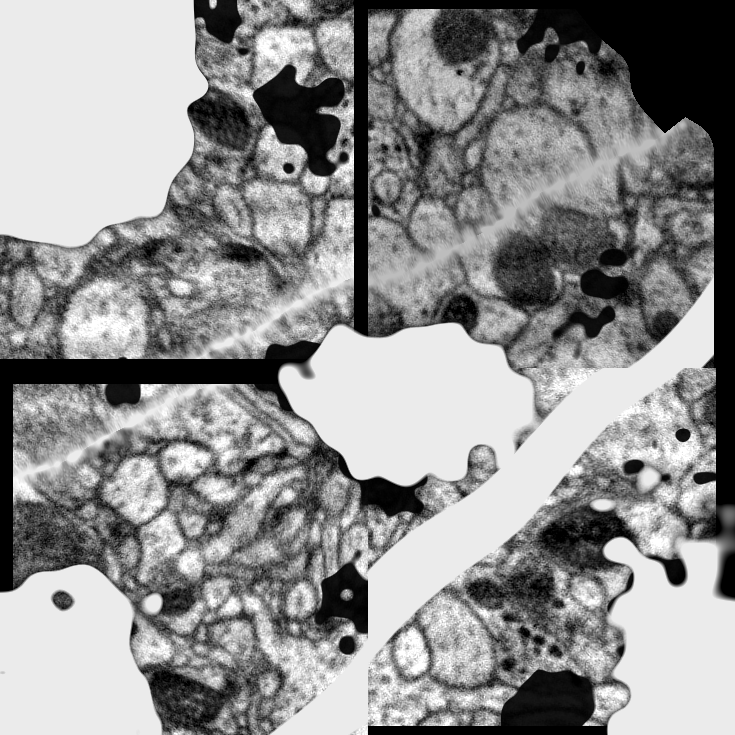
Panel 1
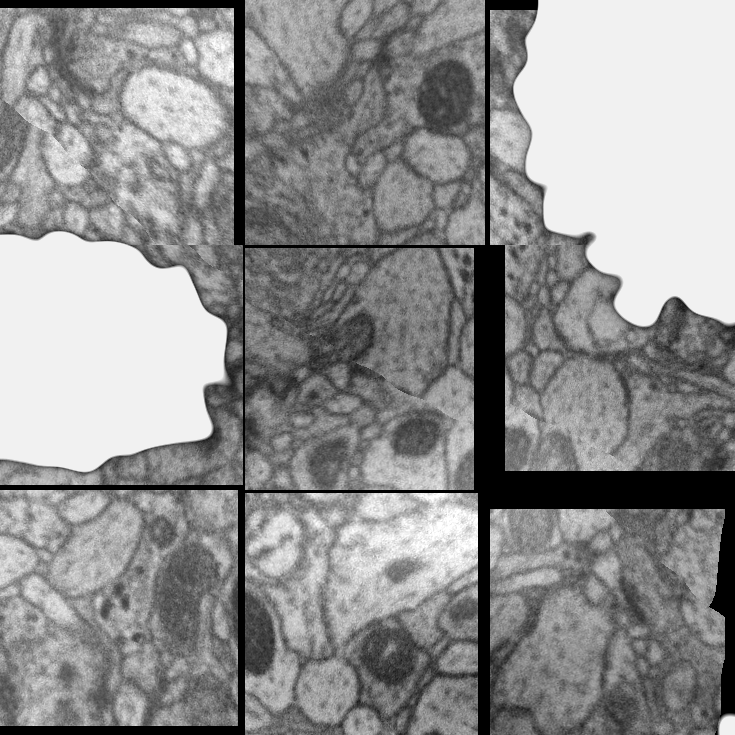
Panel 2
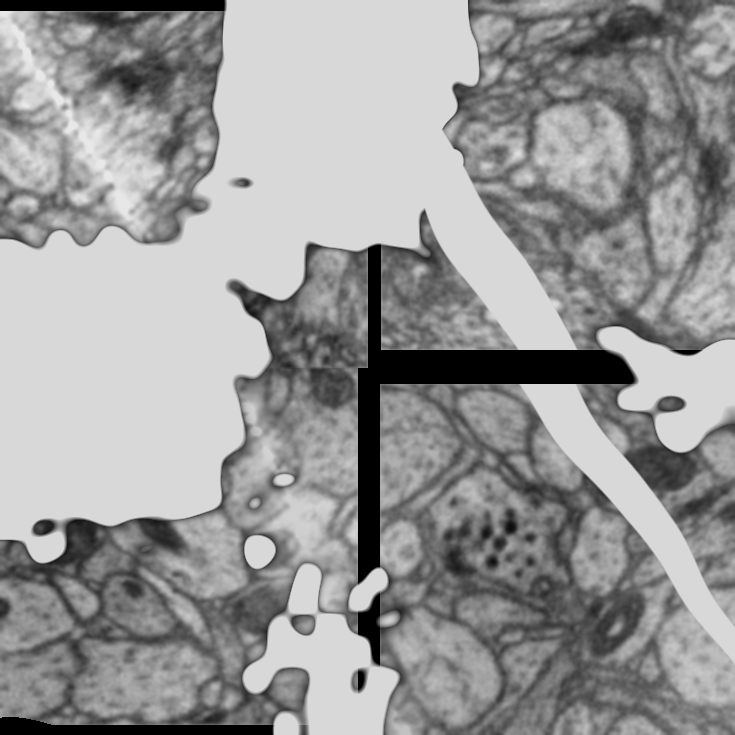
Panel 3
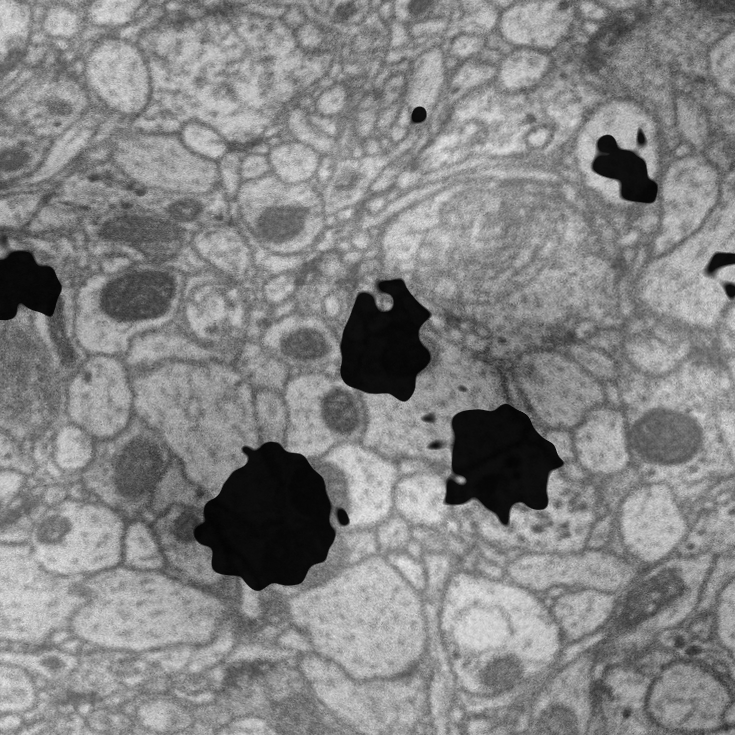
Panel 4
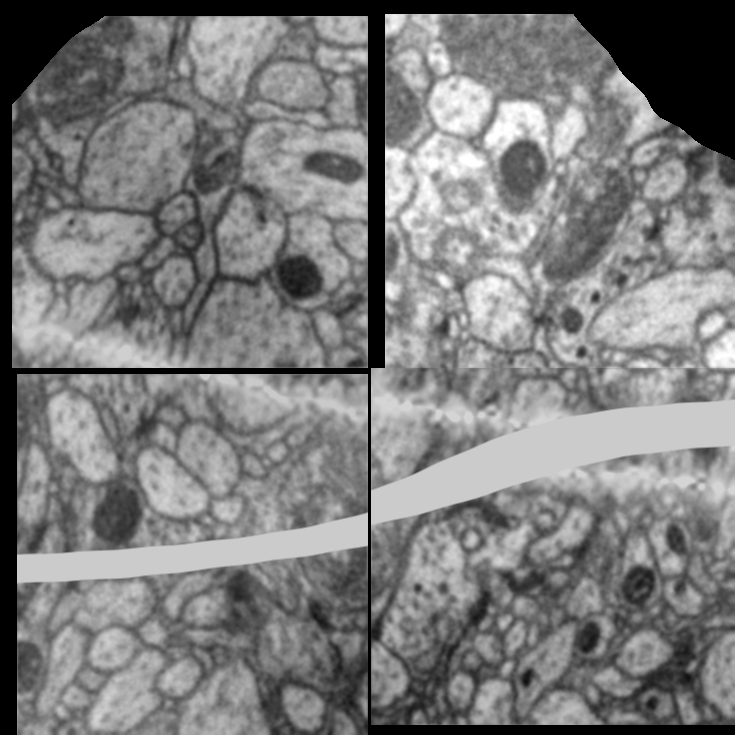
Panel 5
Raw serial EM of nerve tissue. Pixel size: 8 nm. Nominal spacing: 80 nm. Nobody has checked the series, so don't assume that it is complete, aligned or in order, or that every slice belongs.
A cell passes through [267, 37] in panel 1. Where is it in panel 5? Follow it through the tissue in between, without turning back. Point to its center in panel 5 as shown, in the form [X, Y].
[75, 429]

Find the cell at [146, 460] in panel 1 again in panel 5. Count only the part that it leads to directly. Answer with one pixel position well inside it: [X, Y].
[489, 719]

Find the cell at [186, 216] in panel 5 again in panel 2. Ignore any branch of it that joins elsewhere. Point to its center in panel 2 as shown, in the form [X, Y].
[543, 366]

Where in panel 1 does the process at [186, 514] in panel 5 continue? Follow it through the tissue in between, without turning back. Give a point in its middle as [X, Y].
[282, 149]

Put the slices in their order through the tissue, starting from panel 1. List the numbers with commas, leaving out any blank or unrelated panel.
1, 4, 2, 3, 5

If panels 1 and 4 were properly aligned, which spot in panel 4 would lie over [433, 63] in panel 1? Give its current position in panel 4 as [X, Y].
[510, 636]

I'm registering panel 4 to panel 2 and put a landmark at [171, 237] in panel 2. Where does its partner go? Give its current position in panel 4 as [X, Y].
[469, 156]

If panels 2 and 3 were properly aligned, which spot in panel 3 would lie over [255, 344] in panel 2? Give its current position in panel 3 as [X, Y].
[324, 270]

